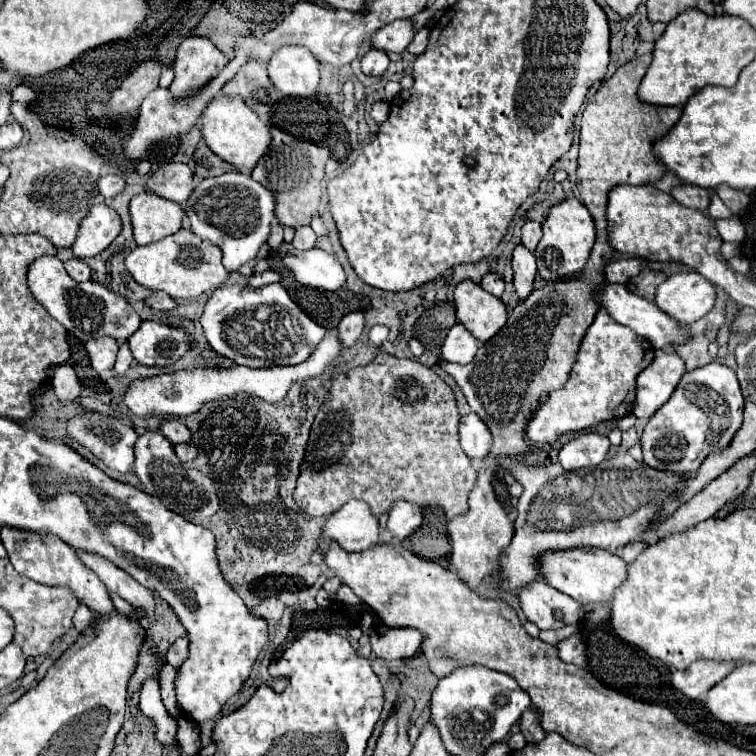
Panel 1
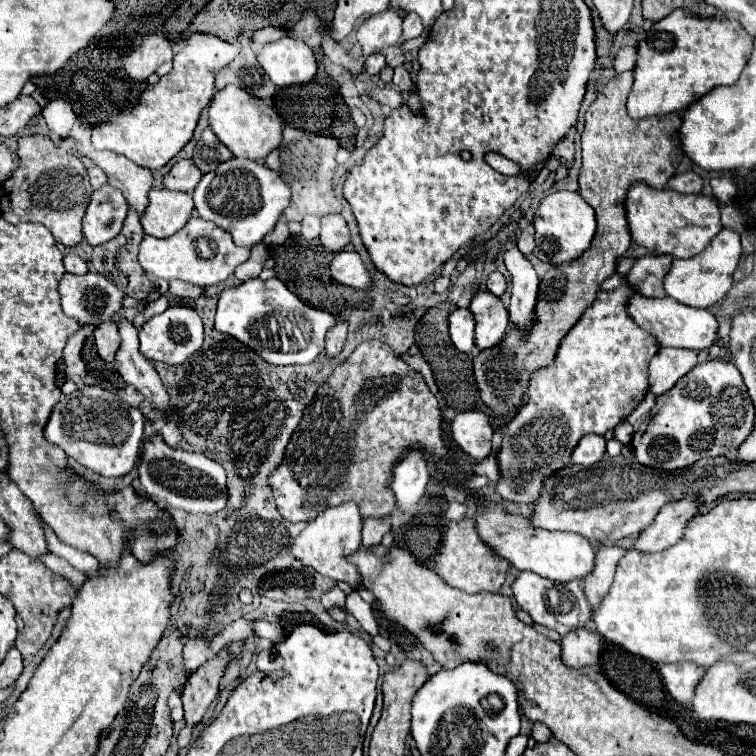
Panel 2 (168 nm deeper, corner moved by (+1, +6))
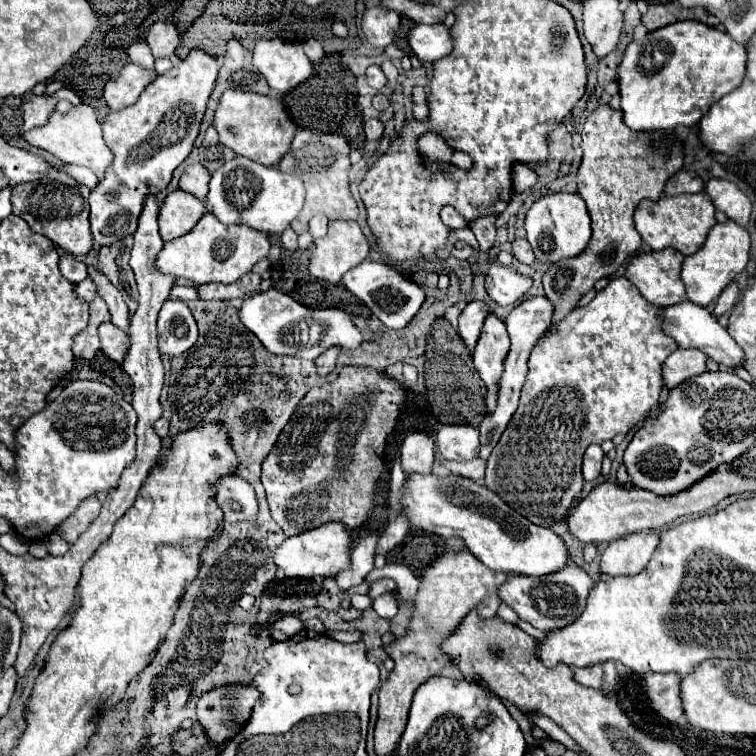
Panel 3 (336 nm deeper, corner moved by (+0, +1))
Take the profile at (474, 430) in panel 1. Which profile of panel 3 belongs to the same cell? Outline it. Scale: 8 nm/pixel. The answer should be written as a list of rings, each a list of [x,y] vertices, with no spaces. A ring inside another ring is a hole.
[[[442,425],[436,433],[436,451],[444,459],[474,459],[478,429],[470,425]]]

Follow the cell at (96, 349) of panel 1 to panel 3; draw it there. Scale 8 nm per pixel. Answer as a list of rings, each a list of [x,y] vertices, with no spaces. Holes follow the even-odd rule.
[[[102,323],[98,327],[98,335],[100,335],[100,343],[102,343],[102,351],[116,363],[124,361],[124,355],[130,349],[130,335],[122,329],[118,329],[112,323]]]

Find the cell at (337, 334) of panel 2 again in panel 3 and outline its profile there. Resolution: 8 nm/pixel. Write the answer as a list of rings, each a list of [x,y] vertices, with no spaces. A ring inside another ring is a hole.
[[[326,349],[314,363],[318,369],[318,375],[330,375],[336,367],[336,357],[338,357],[340,349]]]

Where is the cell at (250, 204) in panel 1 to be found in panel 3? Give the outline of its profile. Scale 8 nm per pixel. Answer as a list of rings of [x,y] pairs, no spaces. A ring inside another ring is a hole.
[[[238,155],[212,173],[206,203],[212,207],[212,213],[216,213],[216,217],[224,223],[246,223],[262,233],[280,235],[302,211],[304,195],[306,189],[300,177],[282,173],[276,167],[266,167]]]

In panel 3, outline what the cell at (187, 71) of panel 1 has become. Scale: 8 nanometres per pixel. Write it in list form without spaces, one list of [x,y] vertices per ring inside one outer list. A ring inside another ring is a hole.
[[[194,49],[180,65],[152,81],[134,105],[106,115],[102,137],[112,151],[114,161],[88,197],[92,235],[98,245],[112,245],[132,235],[138,227],[144,201],[150,195],[164,191],[174,169],[190,155],[216,75],[218,61],[212,55]]]

